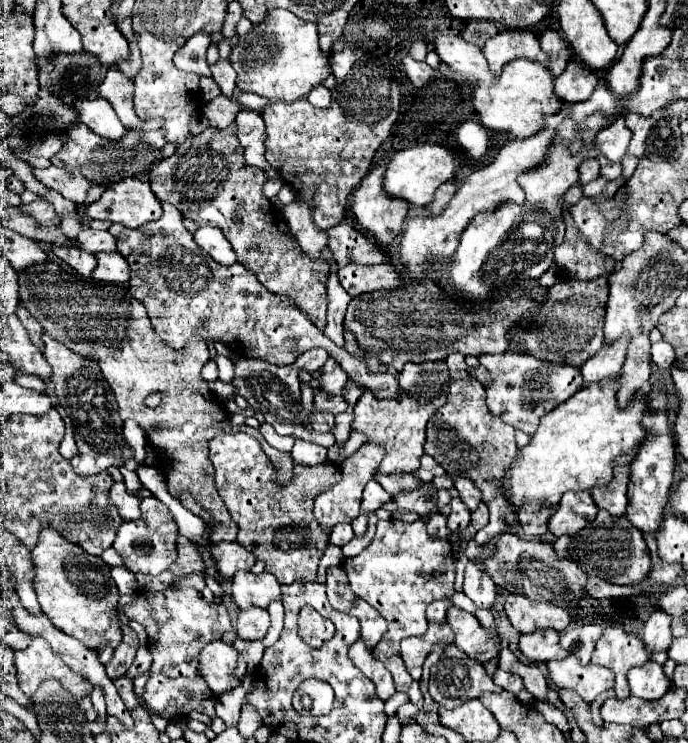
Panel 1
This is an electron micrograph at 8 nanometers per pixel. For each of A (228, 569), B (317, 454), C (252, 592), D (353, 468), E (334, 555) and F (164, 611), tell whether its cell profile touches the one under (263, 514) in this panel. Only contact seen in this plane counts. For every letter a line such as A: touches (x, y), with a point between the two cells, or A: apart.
A: touches (247, 549)
B: touches (311, 464)
C: touches (274, 576)
D: touches (323, 492)
E: touches (319, 562)
F: apart

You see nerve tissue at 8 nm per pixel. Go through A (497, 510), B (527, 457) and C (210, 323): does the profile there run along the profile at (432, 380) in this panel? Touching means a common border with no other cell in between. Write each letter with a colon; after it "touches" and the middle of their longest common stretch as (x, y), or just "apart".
A: touches (433, 414)
B: apart
C: touches (388, 398)

